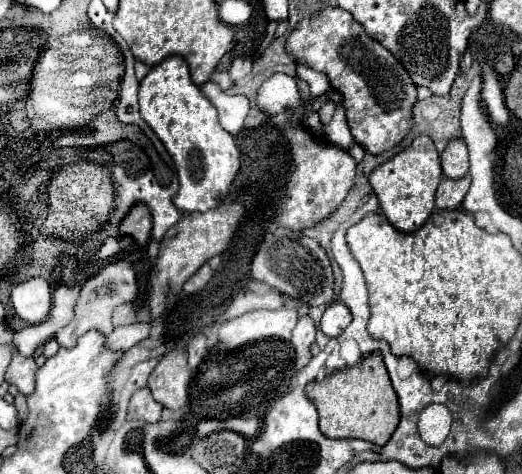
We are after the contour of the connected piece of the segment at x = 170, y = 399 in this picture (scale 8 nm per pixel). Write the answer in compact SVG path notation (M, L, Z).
M176 346L154 368L148 380L148 388L154 398L168 410L180 410L188 400L190 368L186 362L184 346Z

